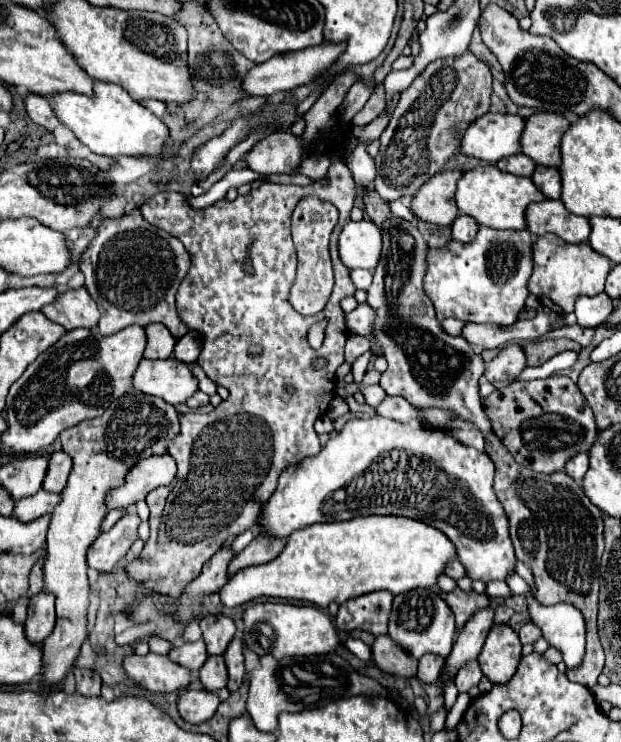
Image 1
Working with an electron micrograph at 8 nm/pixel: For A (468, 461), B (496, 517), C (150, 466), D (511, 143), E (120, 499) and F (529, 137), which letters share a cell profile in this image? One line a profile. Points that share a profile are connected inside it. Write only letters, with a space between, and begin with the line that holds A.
A B
C E
D
F

